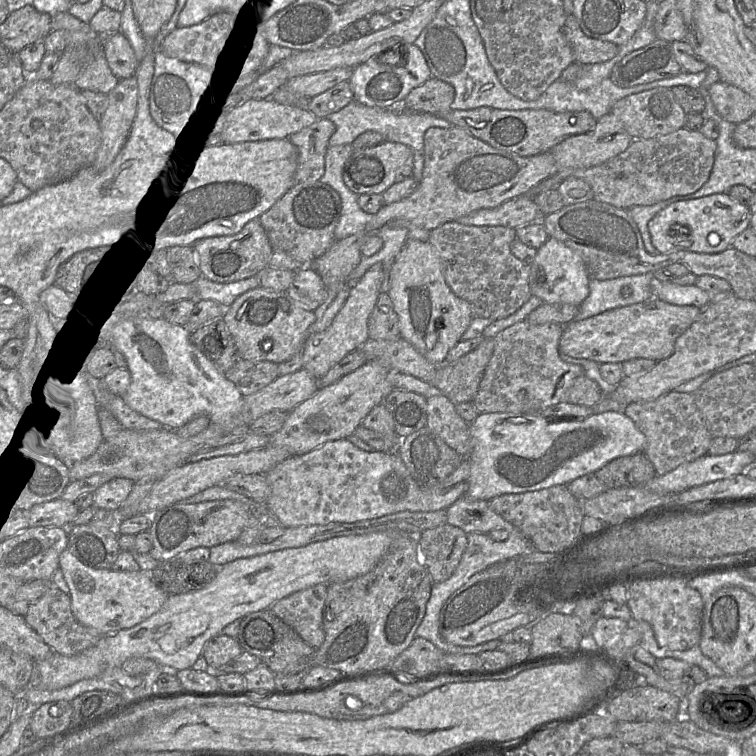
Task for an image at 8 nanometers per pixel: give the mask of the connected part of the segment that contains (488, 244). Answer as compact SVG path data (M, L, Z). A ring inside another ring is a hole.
M450 221L429 231L428 242L439 254L447 285L471 305L474 317L493 321L506 318L532 297L530 265L511 252L511 244L516 239L515 228L466 225L458 221Z

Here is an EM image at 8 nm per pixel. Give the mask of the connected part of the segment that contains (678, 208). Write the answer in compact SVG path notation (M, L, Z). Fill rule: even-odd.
M728 193L675 202L648 223L651 242L659 253L689 251L716 254L731 247L734 239L750 227L751 211Z

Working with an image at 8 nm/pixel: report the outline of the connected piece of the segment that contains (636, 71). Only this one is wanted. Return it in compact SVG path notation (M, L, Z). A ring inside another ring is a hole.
M662 39L627 54L612 69L611 81L622 88L674 77L682 72L671 43Z

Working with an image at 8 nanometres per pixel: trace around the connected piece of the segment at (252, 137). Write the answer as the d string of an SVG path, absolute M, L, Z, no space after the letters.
M248 99L231 111L231 121L227 130L230 142L241 143L268 139L285 139L295 132L312 125L318 118L306 109L283 105L271 99Z

